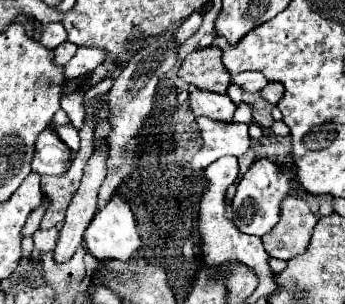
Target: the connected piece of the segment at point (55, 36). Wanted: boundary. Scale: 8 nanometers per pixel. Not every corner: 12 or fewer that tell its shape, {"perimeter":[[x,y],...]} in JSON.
{"perimeter":[[60,23],[42,27],[40,43],[54,49],[66,41],[66,31]]}

